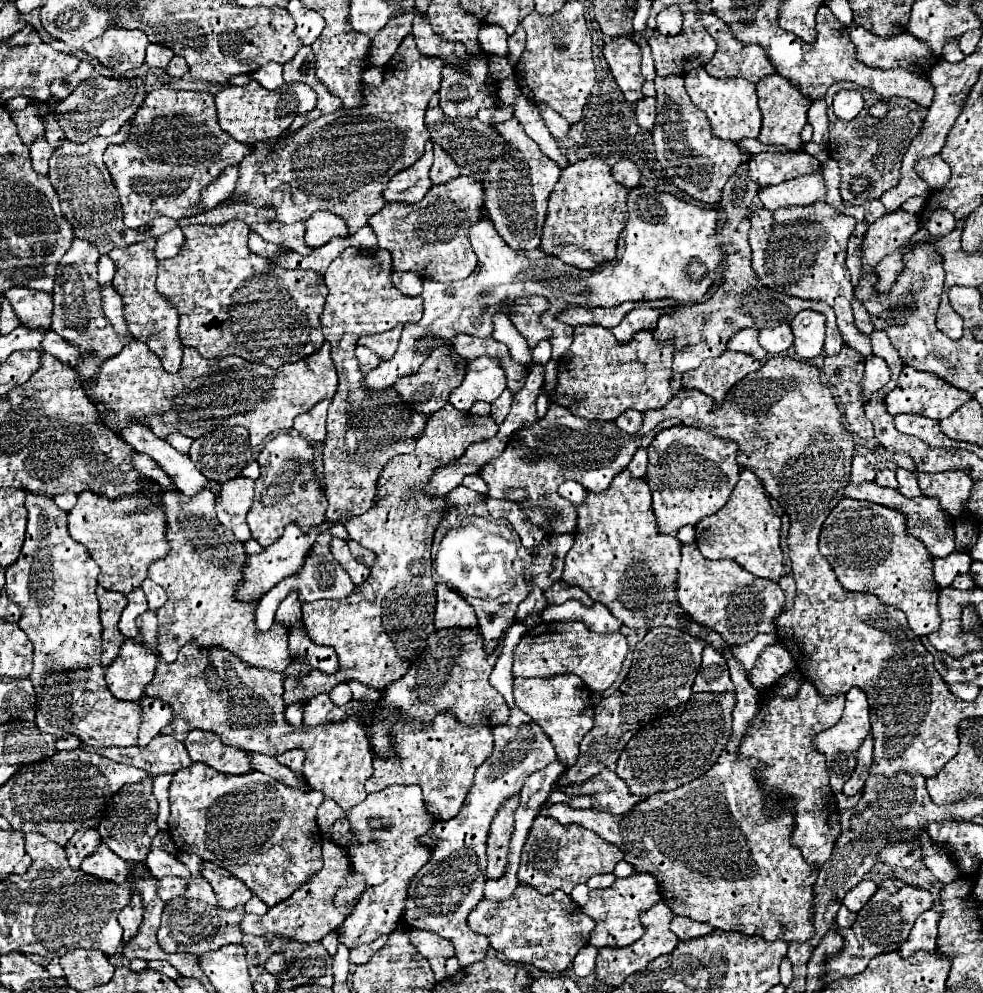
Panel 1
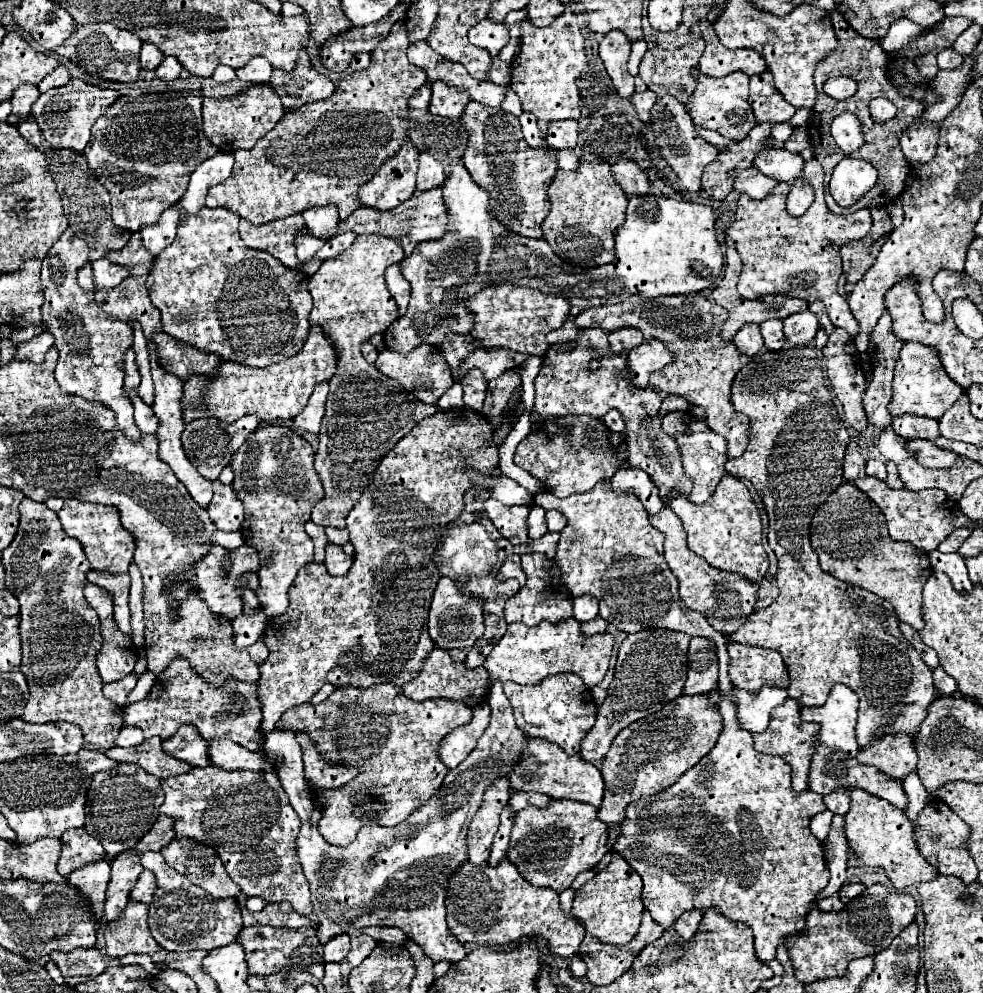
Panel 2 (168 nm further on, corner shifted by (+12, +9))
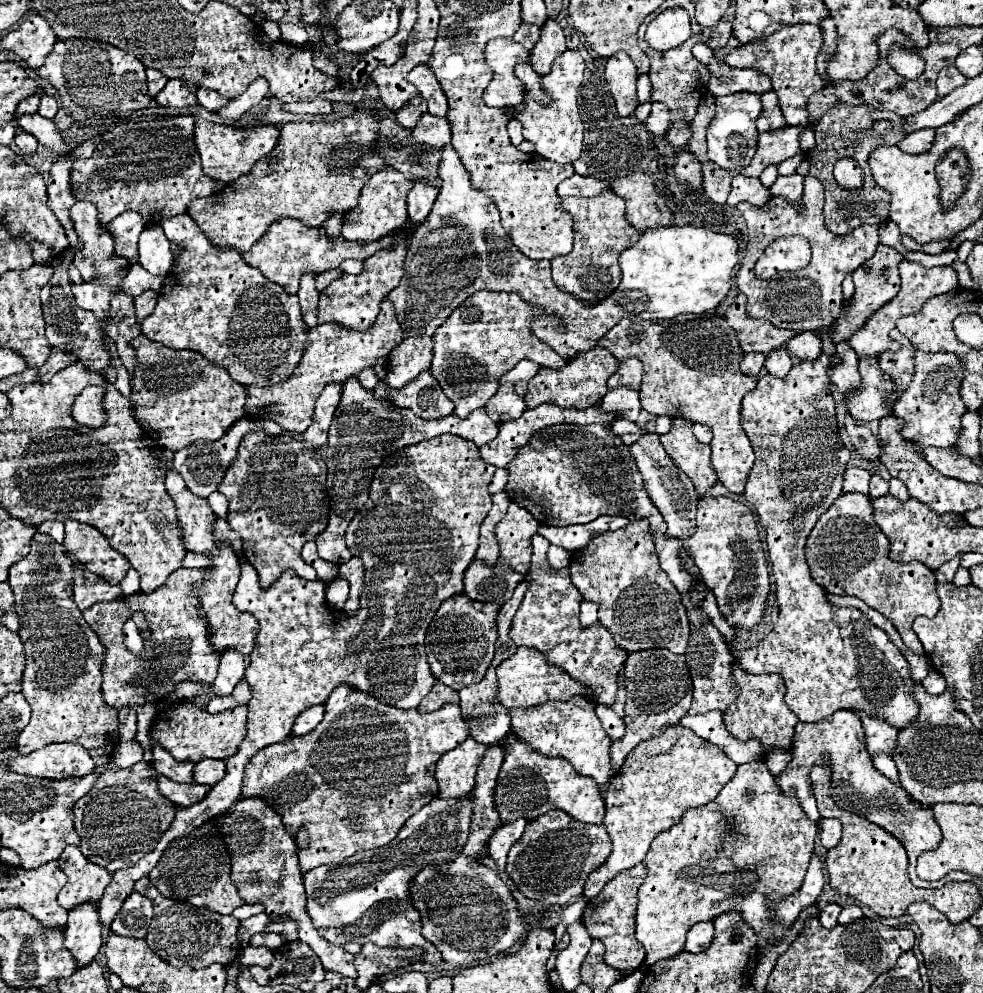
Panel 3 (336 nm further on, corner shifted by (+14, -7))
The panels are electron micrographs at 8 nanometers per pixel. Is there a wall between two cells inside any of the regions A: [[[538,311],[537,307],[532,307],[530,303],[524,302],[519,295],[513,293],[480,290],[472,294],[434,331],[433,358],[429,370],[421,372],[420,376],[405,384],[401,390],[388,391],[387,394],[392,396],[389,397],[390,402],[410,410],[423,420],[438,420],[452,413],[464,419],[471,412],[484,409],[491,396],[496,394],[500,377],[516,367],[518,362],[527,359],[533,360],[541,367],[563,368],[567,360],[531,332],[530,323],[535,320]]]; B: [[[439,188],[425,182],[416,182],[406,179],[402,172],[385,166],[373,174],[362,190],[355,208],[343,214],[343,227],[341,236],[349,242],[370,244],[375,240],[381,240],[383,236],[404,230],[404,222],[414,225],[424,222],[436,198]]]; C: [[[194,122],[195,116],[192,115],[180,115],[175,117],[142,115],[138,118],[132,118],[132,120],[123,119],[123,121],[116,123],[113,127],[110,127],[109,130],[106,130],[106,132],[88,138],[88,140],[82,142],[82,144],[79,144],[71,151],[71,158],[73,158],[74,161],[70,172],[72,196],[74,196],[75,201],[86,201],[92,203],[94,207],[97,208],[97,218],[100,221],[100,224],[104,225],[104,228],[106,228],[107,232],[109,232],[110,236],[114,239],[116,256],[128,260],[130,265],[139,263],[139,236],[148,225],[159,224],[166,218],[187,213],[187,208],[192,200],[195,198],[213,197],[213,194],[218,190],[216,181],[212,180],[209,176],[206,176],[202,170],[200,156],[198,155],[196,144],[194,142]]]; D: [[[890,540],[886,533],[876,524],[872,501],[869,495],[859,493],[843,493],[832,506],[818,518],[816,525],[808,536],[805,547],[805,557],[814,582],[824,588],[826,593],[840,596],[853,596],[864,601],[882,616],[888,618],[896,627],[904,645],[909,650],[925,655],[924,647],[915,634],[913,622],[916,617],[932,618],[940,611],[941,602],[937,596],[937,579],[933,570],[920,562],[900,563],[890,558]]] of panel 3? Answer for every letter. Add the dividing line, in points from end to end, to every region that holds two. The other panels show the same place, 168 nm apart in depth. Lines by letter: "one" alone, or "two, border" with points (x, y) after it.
A: two, border (429, 370), (443, 393), (453, 404), (454, 412)
B: two, border (415, 183), (406, 196), (406, 210), (409, 221)
C: two, border (148, 224), (136, 211), (125, 210), (104, 225)
D: one

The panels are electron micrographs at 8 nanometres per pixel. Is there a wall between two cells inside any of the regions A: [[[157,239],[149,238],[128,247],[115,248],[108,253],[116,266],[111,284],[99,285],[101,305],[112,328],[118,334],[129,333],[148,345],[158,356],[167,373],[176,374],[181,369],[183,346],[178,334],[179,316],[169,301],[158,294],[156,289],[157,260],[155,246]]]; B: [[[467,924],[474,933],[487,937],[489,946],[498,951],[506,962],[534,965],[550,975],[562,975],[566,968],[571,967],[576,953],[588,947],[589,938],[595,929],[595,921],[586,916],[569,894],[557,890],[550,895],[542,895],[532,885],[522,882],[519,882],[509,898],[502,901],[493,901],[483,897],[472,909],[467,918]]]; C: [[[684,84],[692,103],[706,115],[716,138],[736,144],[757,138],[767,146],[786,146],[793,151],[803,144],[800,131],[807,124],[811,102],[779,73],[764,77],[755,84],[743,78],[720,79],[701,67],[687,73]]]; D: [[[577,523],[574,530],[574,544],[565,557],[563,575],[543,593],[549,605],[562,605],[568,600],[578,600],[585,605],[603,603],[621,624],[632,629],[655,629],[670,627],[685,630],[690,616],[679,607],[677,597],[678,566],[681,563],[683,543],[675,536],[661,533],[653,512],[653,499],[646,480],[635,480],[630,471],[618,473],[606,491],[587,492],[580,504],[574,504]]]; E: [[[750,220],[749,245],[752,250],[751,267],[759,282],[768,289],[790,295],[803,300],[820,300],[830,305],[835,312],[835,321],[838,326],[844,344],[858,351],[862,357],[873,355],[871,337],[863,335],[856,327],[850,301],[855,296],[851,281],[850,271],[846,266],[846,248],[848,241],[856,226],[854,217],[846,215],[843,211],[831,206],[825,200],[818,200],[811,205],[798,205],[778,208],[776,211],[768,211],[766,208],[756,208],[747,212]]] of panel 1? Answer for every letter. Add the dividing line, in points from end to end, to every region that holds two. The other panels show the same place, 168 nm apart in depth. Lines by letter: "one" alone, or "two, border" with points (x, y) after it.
A: two, border (111, 284), (114, 292), (121, 300), (123, 319), (127, 329)
B: one
C: two, border (756, 84), (756, 96), (761, 114), (761, 124), (757, 138)
D: two, border (561, 580), (563, 579), (572, 586), (578, 586), (595, 601)
E: one

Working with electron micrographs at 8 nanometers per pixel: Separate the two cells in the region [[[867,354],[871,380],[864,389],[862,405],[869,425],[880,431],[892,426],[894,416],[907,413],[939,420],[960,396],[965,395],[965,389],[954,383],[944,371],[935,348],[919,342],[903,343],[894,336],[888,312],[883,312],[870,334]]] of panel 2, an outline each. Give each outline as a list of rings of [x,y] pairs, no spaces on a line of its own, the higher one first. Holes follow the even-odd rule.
[[[883,312],[869,337],[867,354],[871,365],[871,380],[870,383],[867,383],[867,388],[864,389],[862,396],[863,410],[868,417],[869,425],[872,424],[872,426],[875,426],[880,431],[884,431],[886,428],[892,426],[893,417],[890,415],[887,406],[888,403],[890,403],[892,395],[891,385],[896,360],[899,358],[902,346],[903,342],[901,339],[898,339],[898,337],[892,333],[891,317],[888,312]]]
[[[919,342],[903,343],[896,360],[891,391],[887,407],[892,417],[909,413],[934,420],[939,420],[960,396],[965,395],[965,389],[954,383],[944,371],[935,348],[923,346]]]

